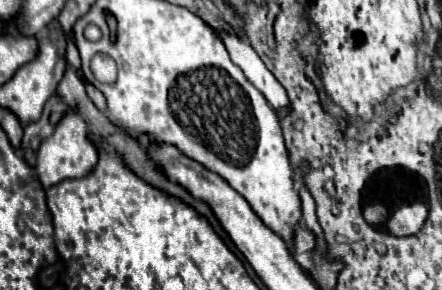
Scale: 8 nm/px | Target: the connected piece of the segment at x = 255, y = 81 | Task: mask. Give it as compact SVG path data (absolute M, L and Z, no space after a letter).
M217 30L223 38L231 60L243 70L247 80L267 98L267 102L279 112L279 118L287 118L291 114L291 104L285 88L279 84L279 80L267 70L263 60L257 56L257 52L239 36L231 32Z

